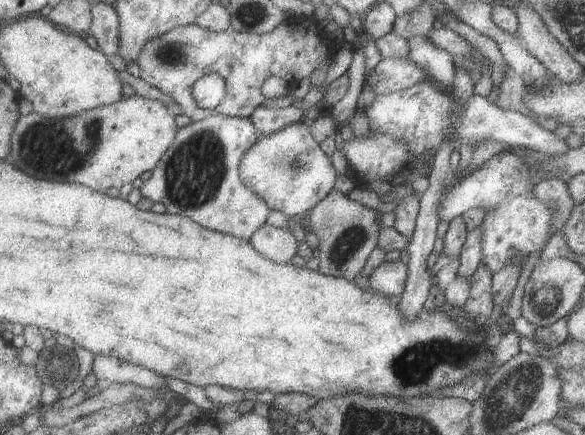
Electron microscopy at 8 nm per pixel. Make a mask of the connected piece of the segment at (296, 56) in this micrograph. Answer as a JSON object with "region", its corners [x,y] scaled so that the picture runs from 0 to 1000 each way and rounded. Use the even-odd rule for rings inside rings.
{"region":[[[497,37],[485,44],[485,51],[465,69],[465,74],[451,78],[412,76],[397,71],[364,71],[342,60],[338,53],[325,60],[306,60],[297,69],[280,78],[279,85],[267,87],[265,94],[253,101],[253,110],[246,115],[239,129],[238,154],[241,159],[241,179],[260,200],[274,205],[297,232],[311,244],[313,257],[330,278],[345,278],[362,262],[379,260],[393,269],[426,269],[436,251],[448,241],[448,211],[444,198],[455,179],[462,175],[477,175],[482,184],[489,184],[496,205],[501,205],[516,179],[526,179],[533,172],[538,156],[550,147],[550,138],[557,129],[569,136],[574,117],[568,110],[568,97],[549,71],[547,57],[537,60],[537,51],[526,37]],[[373,166],[386,189],[386,218],[381,232],[362,253],[350,251],[342,244],[333,218],[333,198],[337,189],[349,179],[350,170]]]}

